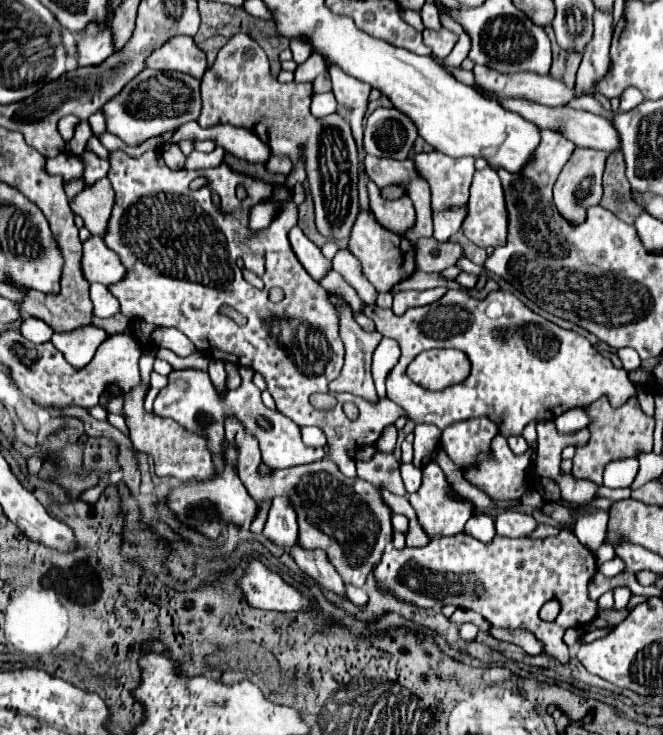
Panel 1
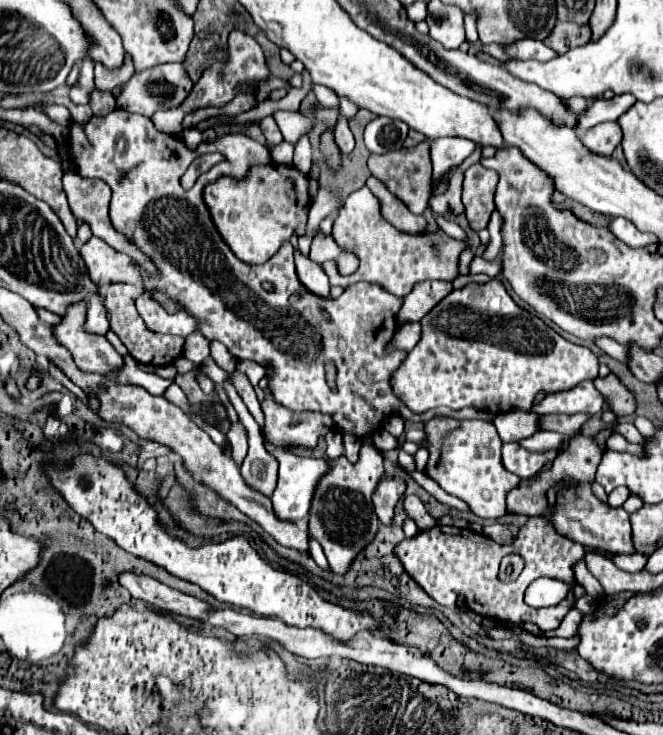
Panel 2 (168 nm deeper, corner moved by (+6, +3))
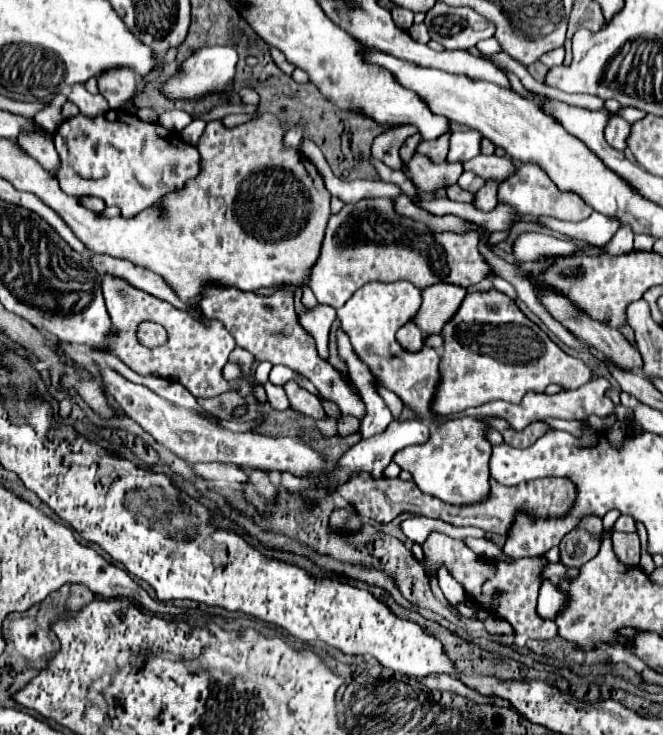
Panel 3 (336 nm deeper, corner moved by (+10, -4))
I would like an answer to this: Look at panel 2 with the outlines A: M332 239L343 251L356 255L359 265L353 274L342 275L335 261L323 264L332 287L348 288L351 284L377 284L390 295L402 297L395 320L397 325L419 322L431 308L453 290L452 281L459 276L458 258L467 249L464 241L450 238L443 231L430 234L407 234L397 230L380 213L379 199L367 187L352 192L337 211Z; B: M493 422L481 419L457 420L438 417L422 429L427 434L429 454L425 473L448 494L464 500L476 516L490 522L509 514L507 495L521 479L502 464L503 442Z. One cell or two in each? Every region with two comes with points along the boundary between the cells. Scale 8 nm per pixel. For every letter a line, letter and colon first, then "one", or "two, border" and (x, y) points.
A: two, border (451, 281), (428, 279), (418, 282), (402, 297)
B: one

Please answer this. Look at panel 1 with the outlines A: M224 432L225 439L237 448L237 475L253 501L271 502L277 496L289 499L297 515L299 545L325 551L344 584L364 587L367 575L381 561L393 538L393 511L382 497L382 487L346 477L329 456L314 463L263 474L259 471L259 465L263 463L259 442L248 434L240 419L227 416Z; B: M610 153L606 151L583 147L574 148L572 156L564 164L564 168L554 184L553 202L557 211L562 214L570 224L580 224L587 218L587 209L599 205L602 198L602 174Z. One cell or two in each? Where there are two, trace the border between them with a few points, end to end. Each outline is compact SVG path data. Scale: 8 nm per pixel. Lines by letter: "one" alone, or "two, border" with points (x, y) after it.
A: one
B: one

